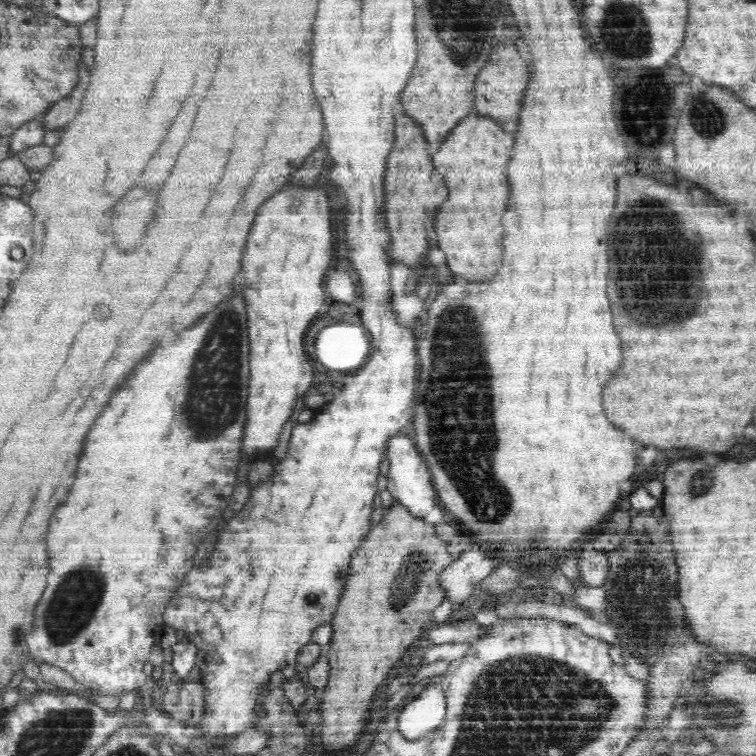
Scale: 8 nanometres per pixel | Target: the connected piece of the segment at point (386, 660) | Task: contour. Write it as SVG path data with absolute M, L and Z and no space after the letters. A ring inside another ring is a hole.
M398 501L386 509L382 520L366 534L351 558L350 574L346 580L346 590L341 594L338 610L333 614L330 624L333 628L327 657L329 658L329 681L325 686L326 694L322 700L322 726L320 733L326 750L352 748L362 734L364 718L368 706L374 698L372 692L380 686L388 670L398 662L402 652L424 632L424 624L434 623L433 610L447 598L447 591L440 585L440 574L454 562L448 551L448 542L436 535L434 524L416 517Z

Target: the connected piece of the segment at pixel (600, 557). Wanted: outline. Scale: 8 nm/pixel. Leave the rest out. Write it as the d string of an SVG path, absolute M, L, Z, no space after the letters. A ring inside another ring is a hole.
M582 548L577 555L578 584L587 587L602 587L608 576L607 553L594 548Z

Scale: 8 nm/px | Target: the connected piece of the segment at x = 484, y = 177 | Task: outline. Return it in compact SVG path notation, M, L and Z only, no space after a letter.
M470 114L448 134L446 142L442 142L440 148L432 156L436 170L438 170L438 174L444 176L444 180L448 184L448 192L450 192L448 200L440 206L440 210L436 214L436 222L434 222L434 232L438 234L438 246L446 254L446 264L452 268L452 272L470 282L488 282L494 278L494 274L502 266L504 226L502 226L500 216L506 212L506 200L508 200L508 180L504 174L504 166L512 156L512 146L514 146L512 132L502 130L490 118Z

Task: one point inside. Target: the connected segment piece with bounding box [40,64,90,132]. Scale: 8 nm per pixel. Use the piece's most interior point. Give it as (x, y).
(60, 114)

